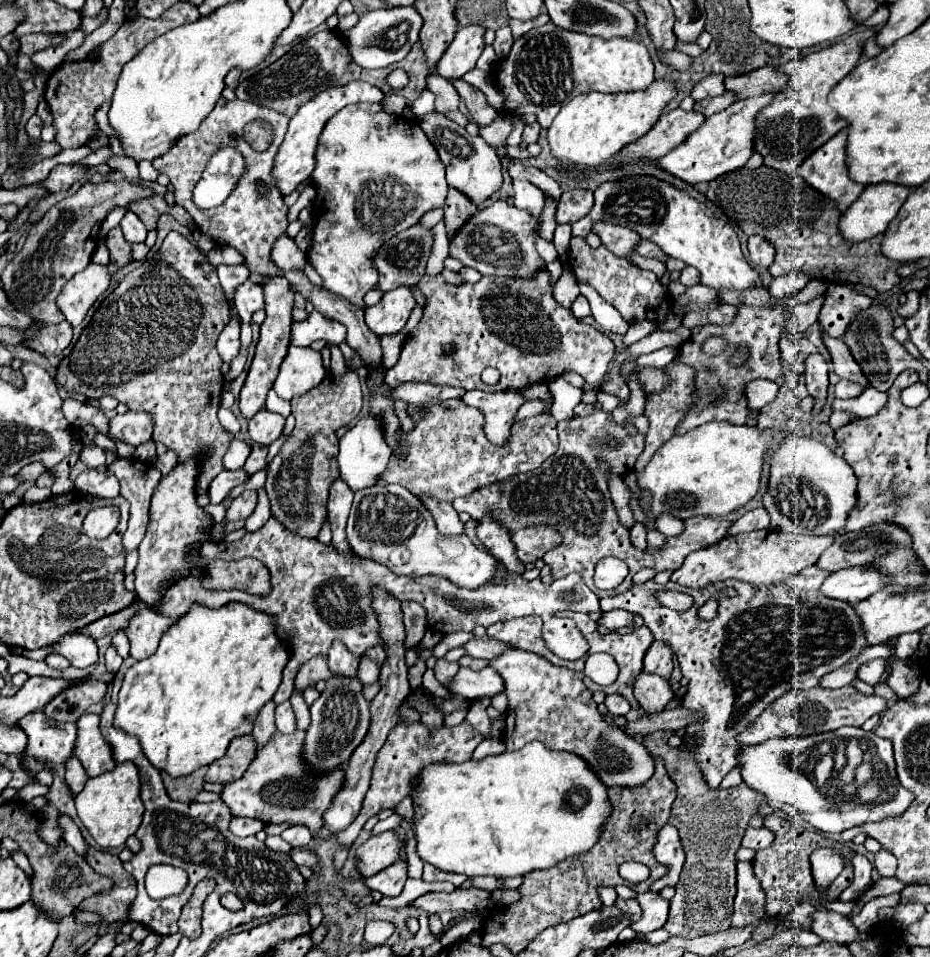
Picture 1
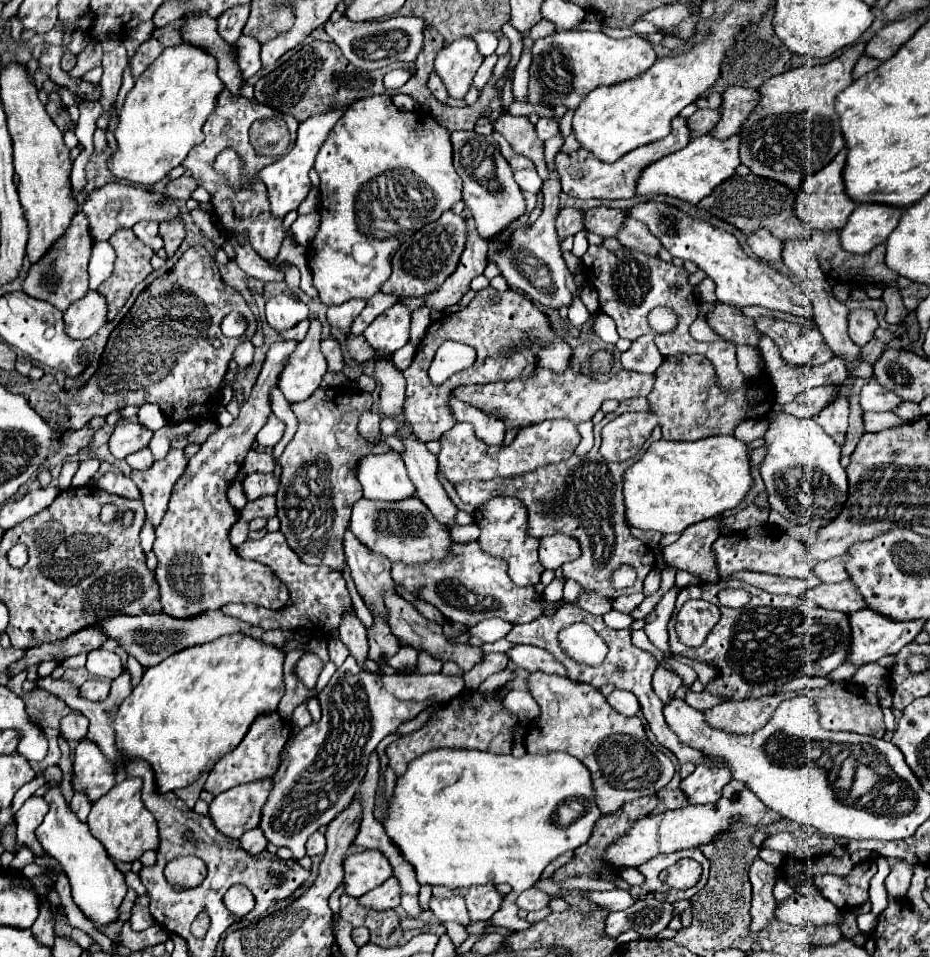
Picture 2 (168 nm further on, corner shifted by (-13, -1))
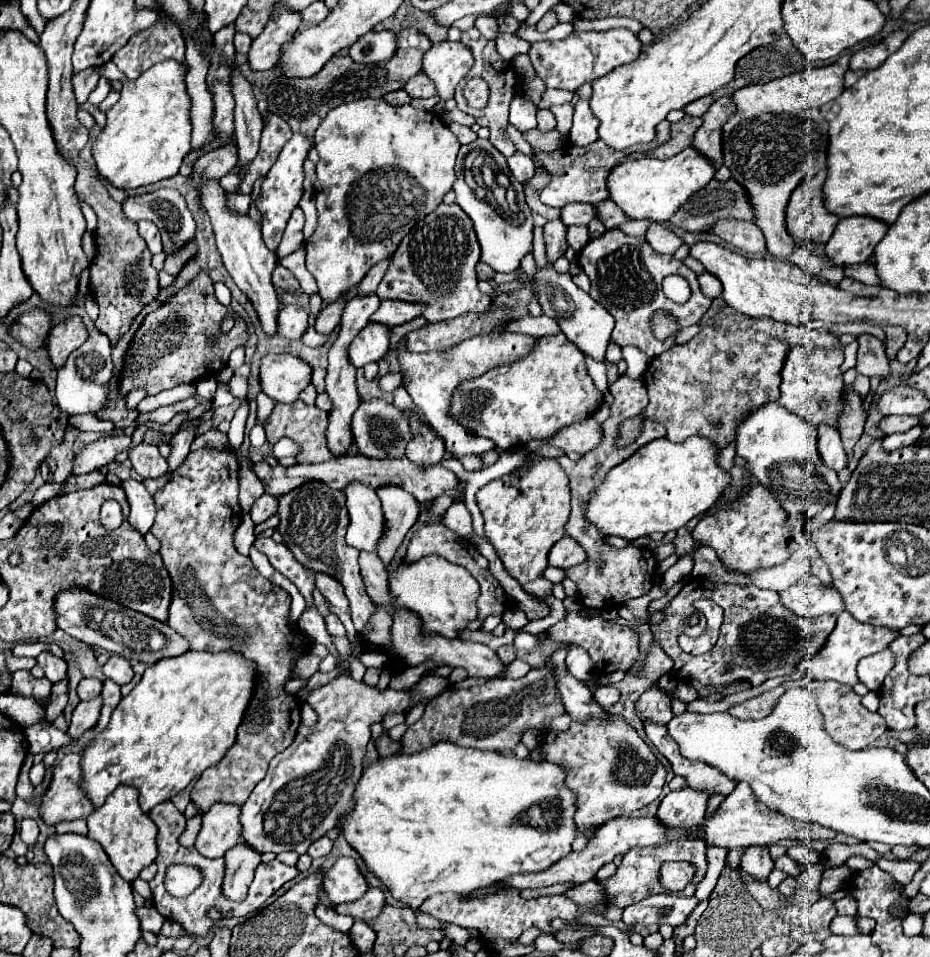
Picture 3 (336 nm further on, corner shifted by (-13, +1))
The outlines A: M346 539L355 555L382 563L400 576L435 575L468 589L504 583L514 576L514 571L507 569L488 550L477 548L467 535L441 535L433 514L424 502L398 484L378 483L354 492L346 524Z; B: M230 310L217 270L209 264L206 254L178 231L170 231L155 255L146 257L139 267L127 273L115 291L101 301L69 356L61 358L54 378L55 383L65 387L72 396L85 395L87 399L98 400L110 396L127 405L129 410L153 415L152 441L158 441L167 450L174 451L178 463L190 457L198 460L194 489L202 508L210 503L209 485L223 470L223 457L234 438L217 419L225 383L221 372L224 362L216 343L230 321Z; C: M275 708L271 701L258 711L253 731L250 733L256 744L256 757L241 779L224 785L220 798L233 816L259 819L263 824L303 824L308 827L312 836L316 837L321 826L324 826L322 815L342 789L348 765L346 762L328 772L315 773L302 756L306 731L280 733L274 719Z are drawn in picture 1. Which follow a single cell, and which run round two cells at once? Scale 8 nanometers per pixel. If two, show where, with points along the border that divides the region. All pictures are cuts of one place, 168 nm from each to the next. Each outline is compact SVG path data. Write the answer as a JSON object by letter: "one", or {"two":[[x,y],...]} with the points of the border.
{"A":"one","B":"one","C":{"two":[[277,731],[266,742],[256,752]]}}

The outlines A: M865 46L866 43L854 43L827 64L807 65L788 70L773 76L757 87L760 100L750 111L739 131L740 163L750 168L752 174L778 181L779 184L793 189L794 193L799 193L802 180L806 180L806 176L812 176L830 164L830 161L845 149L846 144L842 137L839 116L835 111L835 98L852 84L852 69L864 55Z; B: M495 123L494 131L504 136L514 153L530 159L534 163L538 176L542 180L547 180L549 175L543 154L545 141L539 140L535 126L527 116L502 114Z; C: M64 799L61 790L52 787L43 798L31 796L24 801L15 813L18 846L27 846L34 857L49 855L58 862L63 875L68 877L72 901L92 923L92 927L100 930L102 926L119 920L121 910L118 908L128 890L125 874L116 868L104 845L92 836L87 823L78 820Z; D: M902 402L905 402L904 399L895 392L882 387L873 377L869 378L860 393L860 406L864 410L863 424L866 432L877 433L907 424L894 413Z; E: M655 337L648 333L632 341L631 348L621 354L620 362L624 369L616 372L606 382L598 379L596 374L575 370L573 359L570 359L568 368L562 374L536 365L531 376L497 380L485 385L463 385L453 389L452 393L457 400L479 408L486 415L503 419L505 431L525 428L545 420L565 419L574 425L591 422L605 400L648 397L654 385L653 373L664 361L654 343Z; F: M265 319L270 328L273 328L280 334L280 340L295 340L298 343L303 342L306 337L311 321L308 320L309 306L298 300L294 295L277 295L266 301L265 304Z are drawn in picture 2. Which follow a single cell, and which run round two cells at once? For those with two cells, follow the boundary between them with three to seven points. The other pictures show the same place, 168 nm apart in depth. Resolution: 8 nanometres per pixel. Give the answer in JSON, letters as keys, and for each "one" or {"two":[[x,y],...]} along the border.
{"A":"one","B":"one","C":{"two":[[43,798],[48,806],[48,810],[35,828],[34,834],[36,840],[47,854]]},"D":{"two":[[893,411],[866,411],[864,413]]},"E":{"two":[[623,370],[638,372],[652,374]]},"F":{"two":[[307,319],[304,318],[280,334]]}}

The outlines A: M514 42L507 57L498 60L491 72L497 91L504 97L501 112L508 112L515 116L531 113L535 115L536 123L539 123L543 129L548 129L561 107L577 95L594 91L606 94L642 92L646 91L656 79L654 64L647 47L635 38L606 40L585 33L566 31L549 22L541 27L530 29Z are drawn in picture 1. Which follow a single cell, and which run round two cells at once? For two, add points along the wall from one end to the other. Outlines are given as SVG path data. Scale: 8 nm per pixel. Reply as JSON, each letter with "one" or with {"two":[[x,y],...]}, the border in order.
{"A":"one"}

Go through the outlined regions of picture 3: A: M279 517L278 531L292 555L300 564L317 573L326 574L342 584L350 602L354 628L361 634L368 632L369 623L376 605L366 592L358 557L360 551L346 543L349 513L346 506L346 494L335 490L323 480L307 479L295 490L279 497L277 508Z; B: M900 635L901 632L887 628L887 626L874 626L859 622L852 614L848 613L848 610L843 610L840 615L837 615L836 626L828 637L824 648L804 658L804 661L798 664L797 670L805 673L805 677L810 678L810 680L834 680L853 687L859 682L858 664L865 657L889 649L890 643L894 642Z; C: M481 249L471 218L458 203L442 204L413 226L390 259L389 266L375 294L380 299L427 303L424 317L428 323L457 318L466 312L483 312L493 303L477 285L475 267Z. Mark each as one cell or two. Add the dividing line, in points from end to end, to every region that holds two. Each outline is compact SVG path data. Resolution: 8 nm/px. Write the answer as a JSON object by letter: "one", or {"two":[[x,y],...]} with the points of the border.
{"A":"one","B":"one","C":"one"}

